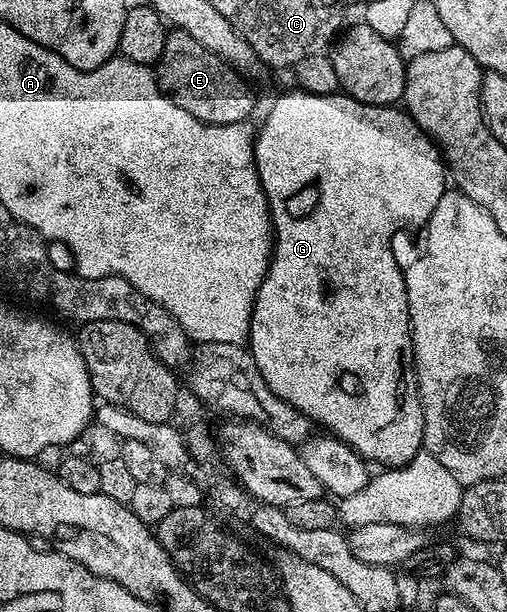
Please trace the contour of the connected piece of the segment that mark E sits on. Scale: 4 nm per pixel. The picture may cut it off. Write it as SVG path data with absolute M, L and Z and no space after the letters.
M172 29L165 40L165 48L157 63L159 89L177 108L185 108L189 116L201 120L204 126L247 122L255 110L252 83L239 74L221 56L201 48L193 36L184 30Z

